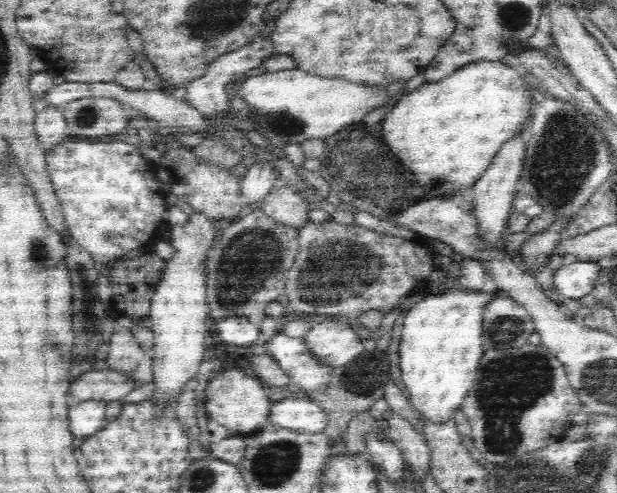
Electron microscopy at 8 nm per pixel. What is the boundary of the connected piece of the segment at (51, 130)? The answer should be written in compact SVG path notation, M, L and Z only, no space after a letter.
M49 105L48 108L35 112L35 118L36 136L44 153L50 152L54 146L64 142L67 124L62 110Z

